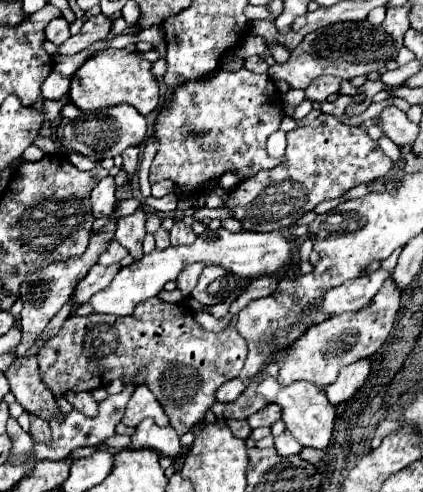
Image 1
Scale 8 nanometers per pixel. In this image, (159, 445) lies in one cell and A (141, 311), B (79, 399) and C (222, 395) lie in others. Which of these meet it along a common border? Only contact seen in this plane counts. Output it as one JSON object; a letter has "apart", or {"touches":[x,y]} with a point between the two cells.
{"A":{"touches":[174,430]},"B":"apart","C":"apart"}

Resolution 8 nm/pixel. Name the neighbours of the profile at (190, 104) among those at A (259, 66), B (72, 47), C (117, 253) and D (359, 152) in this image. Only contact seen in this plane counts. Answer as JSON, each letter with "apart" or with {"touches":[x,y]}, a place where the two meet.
{"A":{"touches":[254,71]},"B":"apart","C":"apart","D":{"touches":[263,169]}}

